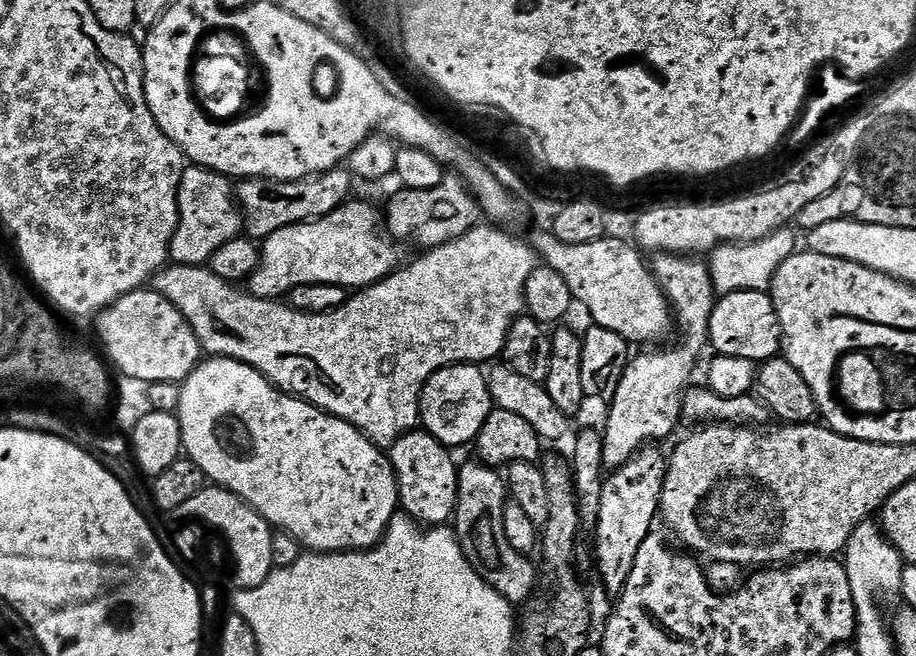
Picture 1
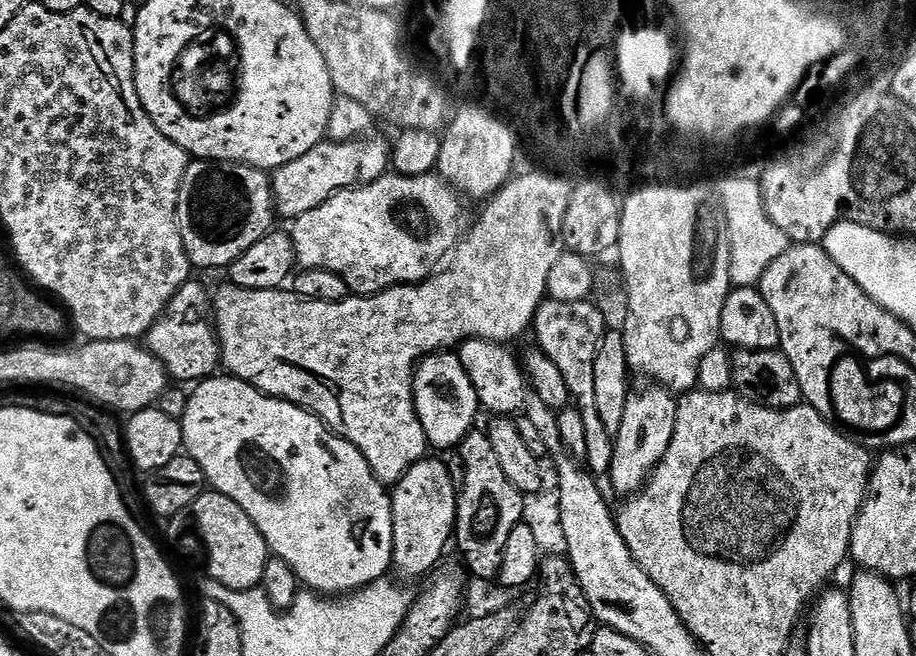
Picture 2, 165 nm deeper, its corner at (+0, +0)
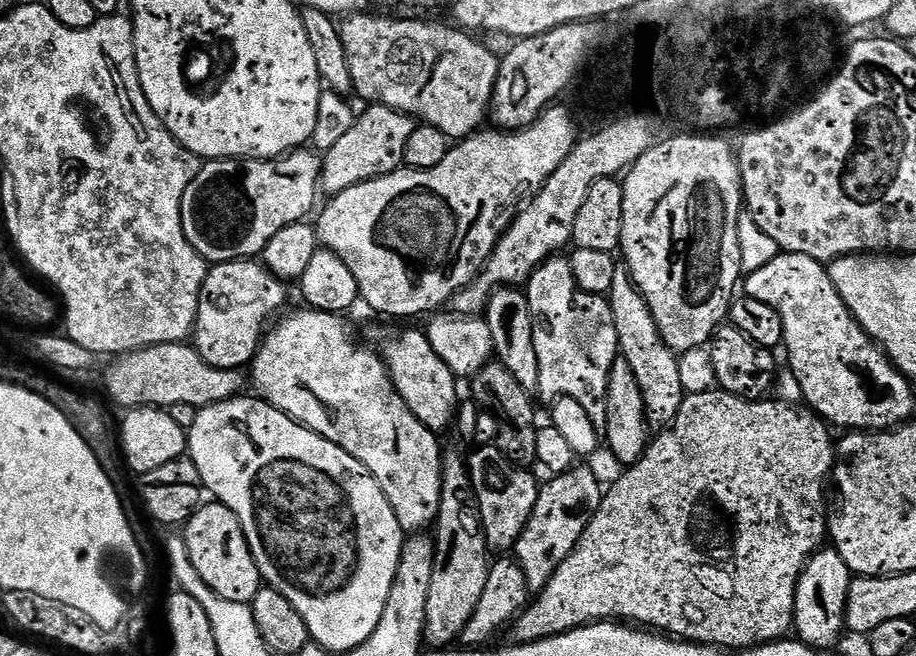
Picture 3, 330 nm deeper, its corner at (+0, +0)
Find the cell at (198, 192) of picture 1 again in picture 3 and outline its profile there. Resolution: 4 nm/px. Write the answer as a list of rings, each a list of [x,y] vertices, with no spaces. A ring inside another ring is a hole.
[[[293,150],[286,158],[274,160],[210,160],[201,167],[199,174],[186,186],[186,194],[182,194],[182,230],[194,246],[194,250],[209,265],[225,264],[231,260],[256,258],[264,251],[264,247],[282,230],[291,224],[299,224],[312,207],[315,209],[316,192],[321,191],[319,155],[309,150]]]

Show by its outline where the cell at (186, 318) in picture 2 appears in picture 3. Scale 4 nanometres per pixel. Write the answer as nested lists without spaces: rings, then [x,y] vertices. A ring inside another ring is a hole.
[[[252,258],[211,265],[207,269],[200,291],[196,327],[193,328],[190,337],[196,352],[203,360],[210,362],[210,366],[218,366],[222,370],[240,370],[251,365],[270,322],[275,321],[285,311],[284,303],[288,300],[288,292],[284,288],[287,288],[285,281],[278,279],[263,263]]]

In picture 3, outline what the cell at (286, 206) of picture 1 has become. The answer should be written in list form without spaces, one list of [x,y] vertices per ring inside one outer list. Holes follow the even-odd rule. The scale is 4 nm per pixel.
[[[373,104],[365,109],[365,112],[359,113],[356,124],[350,126],[348,133],[340,141],[327,145],[325,152],[328,153],[323,153],[320,166],[320,186],[325,193],[328,191],[329,197],[350,190],[350,186],[358,186],[367,180],[390,174],[404,164],[406,142],[410,142],[410,134],[418,127],[417,121],[404,112],[395,112],[392,108],[387,108],[381,104]]]

